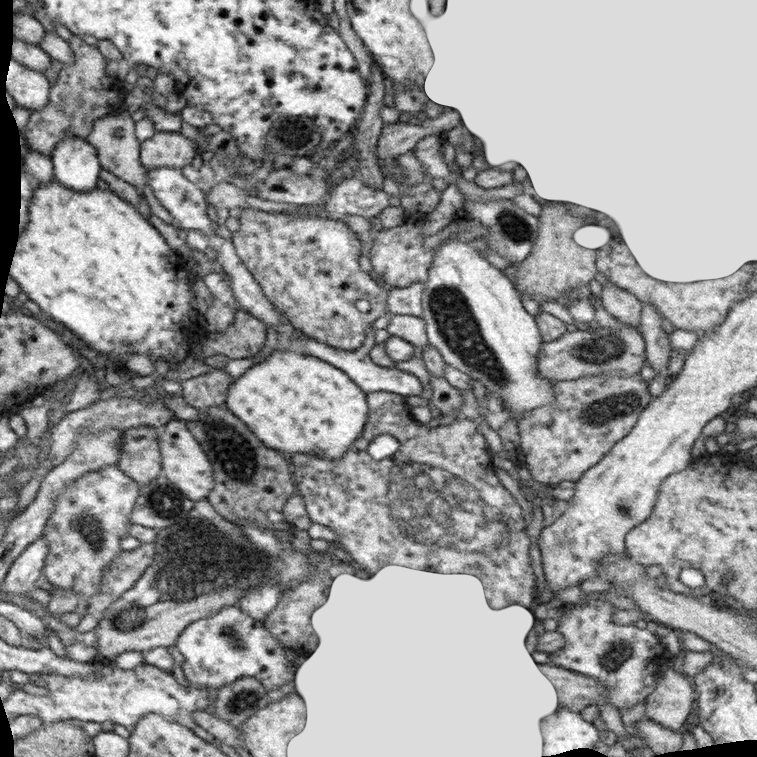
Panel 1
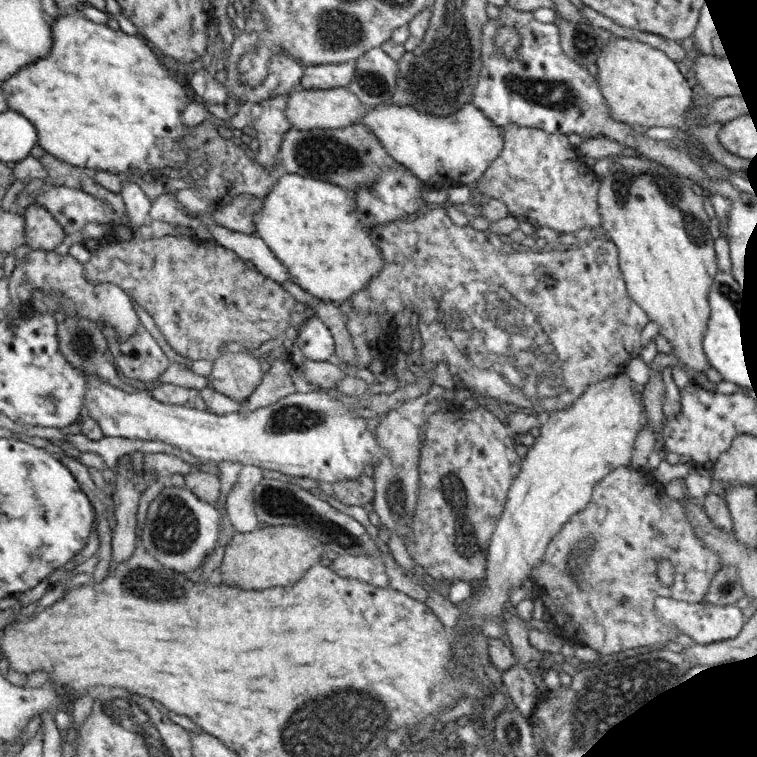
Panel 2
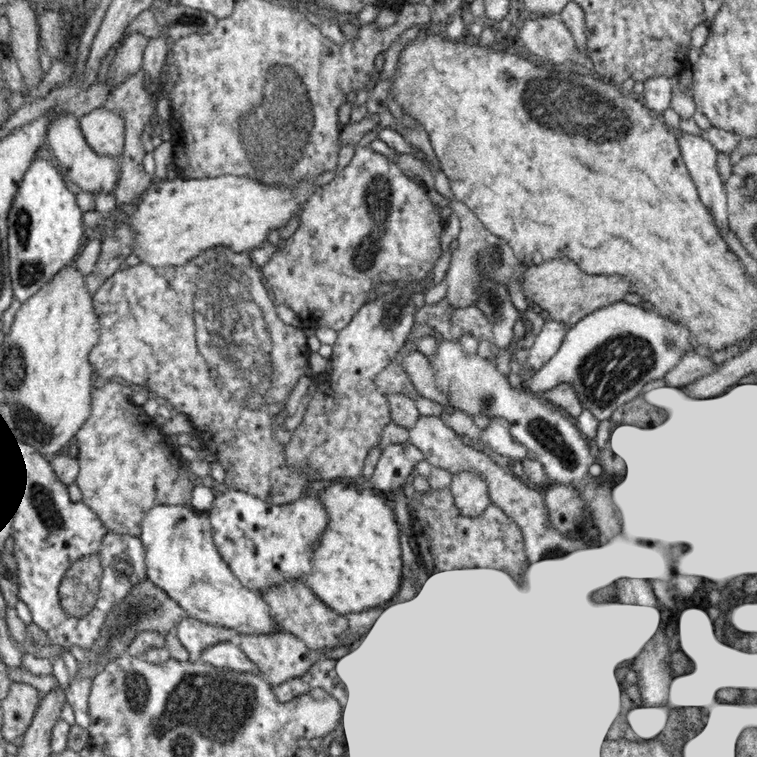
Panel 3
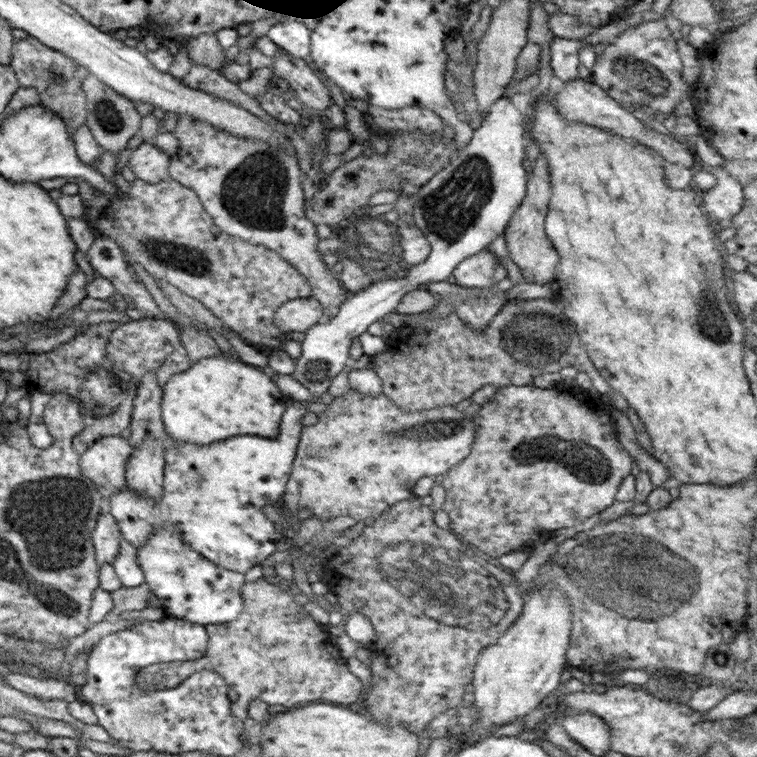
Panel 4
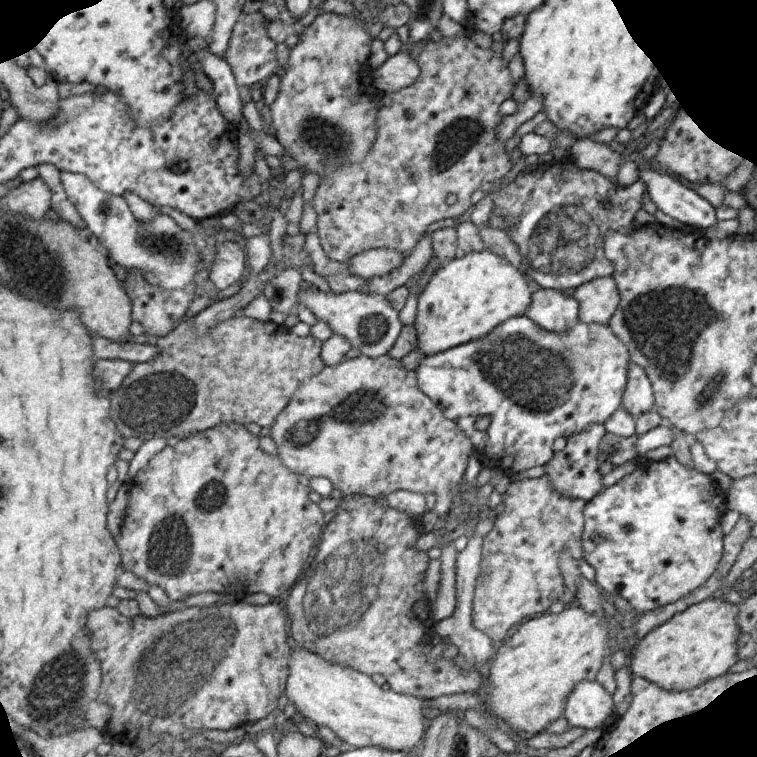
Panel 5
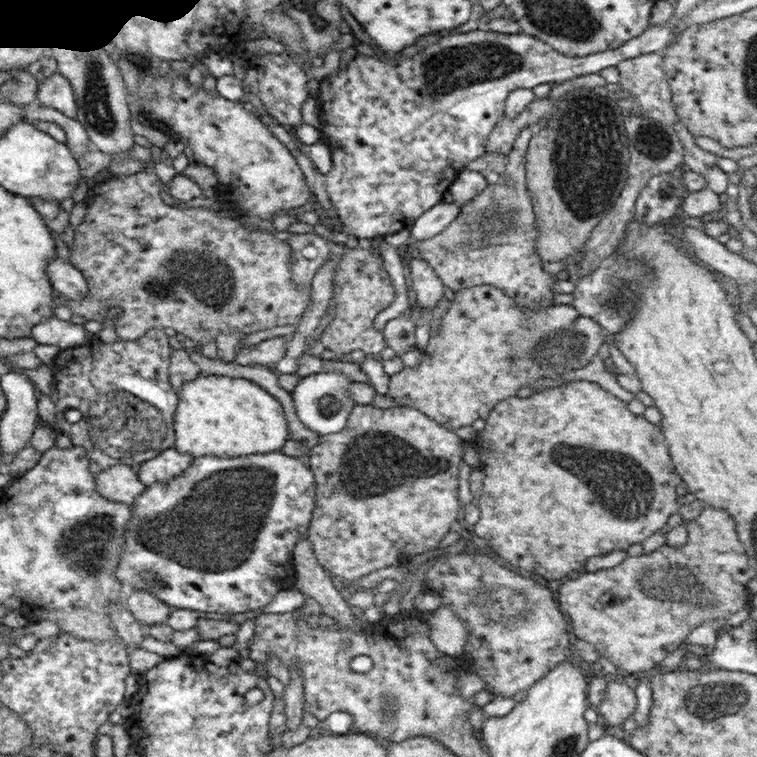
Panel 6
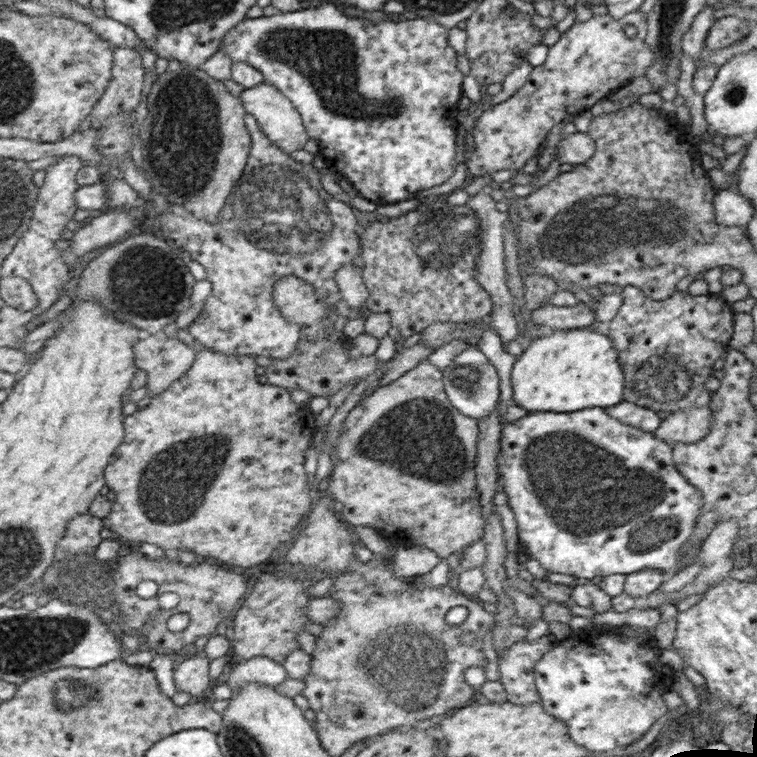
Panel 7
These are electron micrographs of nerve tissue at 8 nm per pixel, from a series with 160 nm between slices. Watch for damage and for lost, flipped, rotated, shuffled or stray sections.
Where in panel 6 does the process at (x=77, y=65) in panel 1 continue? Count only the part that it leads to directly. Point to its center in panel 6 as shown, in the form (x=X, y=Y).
(x=54, y=92)

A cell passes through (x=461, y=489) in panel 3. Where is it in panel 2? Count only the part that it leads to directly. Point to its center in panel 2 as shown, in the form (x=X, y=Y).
(x=236, y=376)

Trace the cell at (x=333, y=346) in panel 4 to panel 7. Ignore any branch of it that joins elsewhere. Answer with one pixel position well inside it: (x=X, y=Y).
(x=471, y=384)

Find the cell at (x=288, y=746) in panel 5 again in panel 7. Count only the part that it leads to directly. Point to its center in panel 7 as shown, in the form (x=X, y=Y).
(x=193, y=676)

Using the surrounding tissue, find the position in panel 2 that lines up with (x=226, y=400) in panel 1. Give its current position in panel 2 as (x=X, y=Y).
(x=300, y=174)

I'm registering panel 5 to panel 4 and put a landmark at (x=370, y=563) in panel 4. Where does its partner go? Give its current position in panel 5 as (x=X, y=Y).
(x=407, y=526)

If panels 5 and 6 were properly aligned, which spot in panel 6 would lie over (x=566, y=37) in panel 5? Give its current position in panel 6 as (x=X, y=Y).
(x=17, y=255)

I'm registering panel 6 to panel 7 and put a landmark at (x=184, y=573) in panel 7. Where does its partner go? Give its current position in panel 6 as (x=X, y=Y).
(x=613, y=583)

